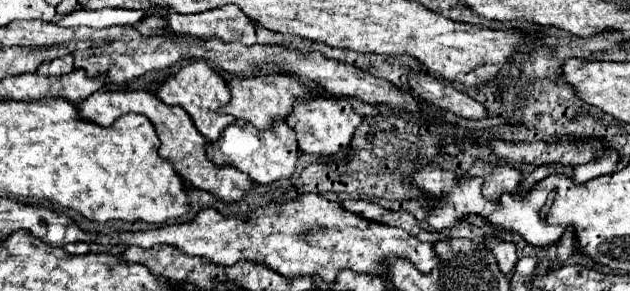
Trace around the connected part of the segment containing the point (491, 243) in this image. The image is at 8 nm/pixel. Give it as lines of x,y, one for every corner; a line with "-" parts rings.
487,239
487,247
493,251
493,255
497,257
497,263
499,263
499,269
509,275
513,269
515,269
515,263
517,263
517,253
515,253
515,243
505,243
501,239

